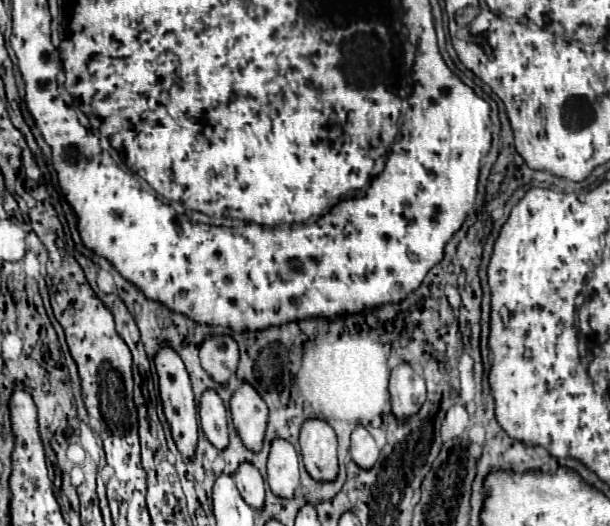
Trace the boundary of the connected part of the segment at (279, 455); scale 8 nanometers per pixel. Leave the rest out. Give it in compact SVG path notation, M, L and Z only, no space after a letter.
M276 437L270 443L268 455L268 483L274 495L290 497L298 489L298 455L290 441Z

